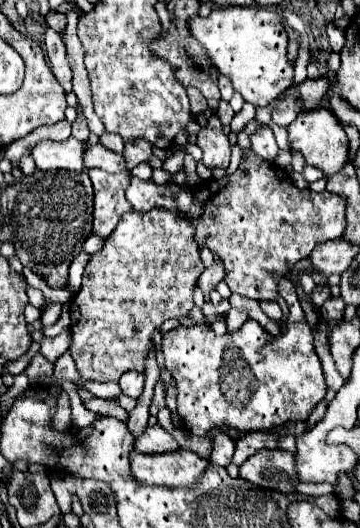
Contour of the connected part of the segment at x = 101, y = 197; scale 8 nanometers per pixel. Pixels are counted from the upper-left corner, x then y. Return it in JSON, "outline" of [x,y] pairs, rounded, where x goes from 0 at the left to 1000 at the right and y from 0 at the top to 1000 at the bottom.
{"outline":[[[258,320],[247,324],[247,335],[264,354],[258,441],[281,453],[297,453],[336,407],[369,396],[364,384],[347,377],[347,358],[364,343],[364,328],[342,324],[325,331],[303,331],[281,320]]]}

